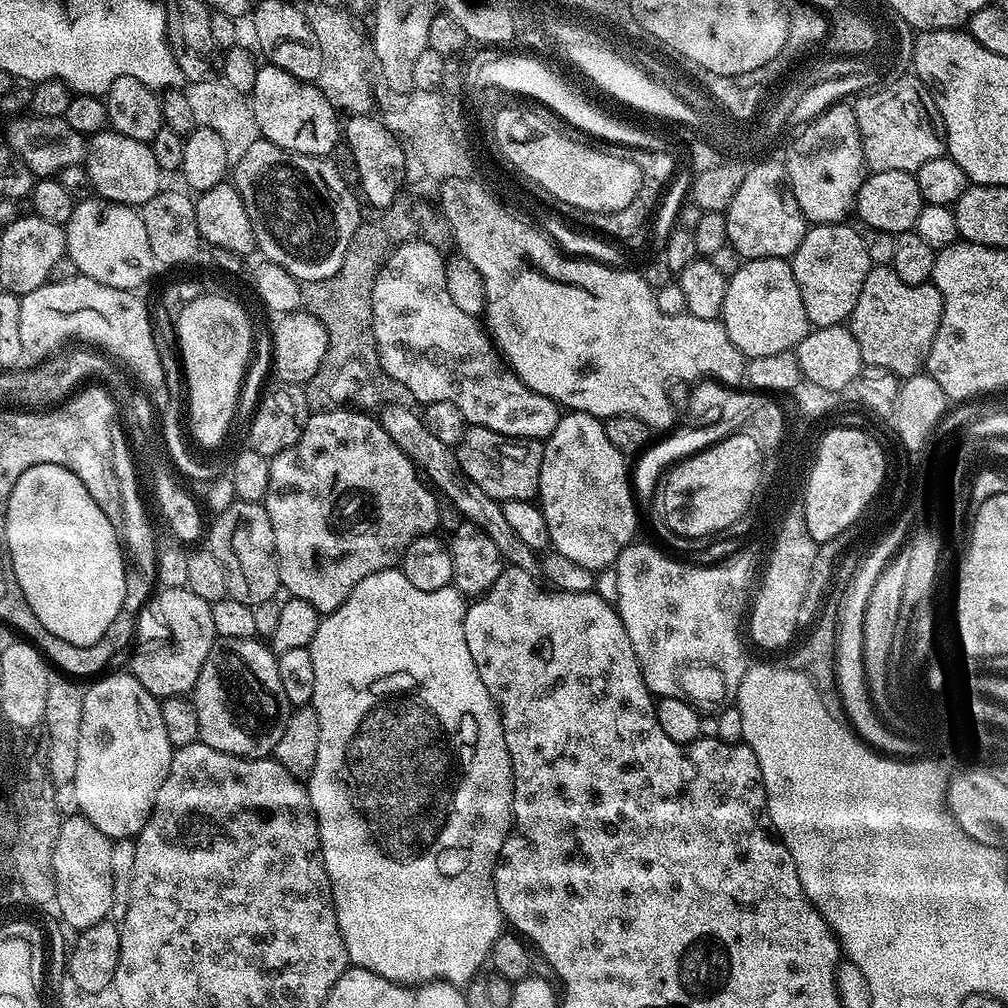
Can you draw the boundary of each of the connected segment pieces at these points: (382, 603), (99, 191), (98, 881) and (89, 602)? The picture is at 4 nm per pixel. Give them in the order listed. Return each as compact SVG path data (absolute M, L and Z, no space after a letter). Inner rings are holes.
M399 567L387 568L381 572L370 574L370 578L362 578L358 586L333 612L327 613L321 619L318 626L318 634L314 634L311 642L312 657L314 658L314 698L311 707L318 714L318 762L314 762L314 770L306 781L308 797L312 803L312 809L316 812L316 821L320 831L320 858L324 861L324 869L328 875L328 881L332 884L332 901L336 907L336 917L340 933L344 939L344 945L348 951L348 959L355 967L365 968L382 978L392 980L395 984L405 986L419 986L429 982L443 982L457 986L467 986L475 976L481 975L482 969L488 964L488 955L494 946L494 942L505 931L506 921L502 910L498 906L498 894L494 890L494 870L496 860L500 856L502 846L512 830L512 763L510 754L506 750L506 738L500 721L500 710L492 701L490 690L486 682L478 674L474 666L474 658L470 658L470 646L466 646L466 630L464 629L464 615L468 609L464 593L459 592L455 586L449 586L442 590L418 590L418 586L410 586L410 578Z
M111 130L97 132L88 145L86 167L97 197L112 200L115 204L139 206L150 202L154 194L162 191L160 184L166 179L165 173L154 158L151 143L143 144L138 138L126 138Z
M65 816L53 850L53 878L56 880L55 907L75 930L83 930L109 919L112 911L114 878L110 870L112 840L86 817Z
M52 464L36 465L17 480L3 519L13 575L28 605L34 614L38 614L40 628L56 636L57 641L65 640L74 646L97 644L110 624L121 619L123 612L120 611L128 596L128 576L124 573L126 556L120 537L116 535L116 527L92 497L91 491L70 469ZM23 559L32 560L33 566L40 568L40 572L27 568Z

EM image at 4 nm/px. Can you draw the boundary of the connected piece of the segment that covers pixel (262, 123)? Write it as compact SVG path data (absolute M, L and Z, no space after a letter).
M265 63L260 67L258 78L254 78L250 103L261 137L274 142L274 146L282 146L282 150L328 158L341 143L341 117L324 97L321 88L307 80L294 78L294 74L278 66Z

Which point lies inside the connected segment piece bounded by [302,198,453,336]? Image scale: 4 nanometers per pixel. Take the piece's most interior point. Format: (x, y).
(342, 299)

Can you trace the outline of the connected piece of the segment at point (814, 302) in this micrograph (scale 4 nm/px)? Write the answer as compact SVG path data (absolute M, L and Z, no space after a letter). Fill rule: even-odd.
M848 222L812 224L805 231L798 250L792 253L790 263L812 328L844 324L854 306L858 306L862 282L866 282L866 274L874 266L866 254L863 235L856 233Z

